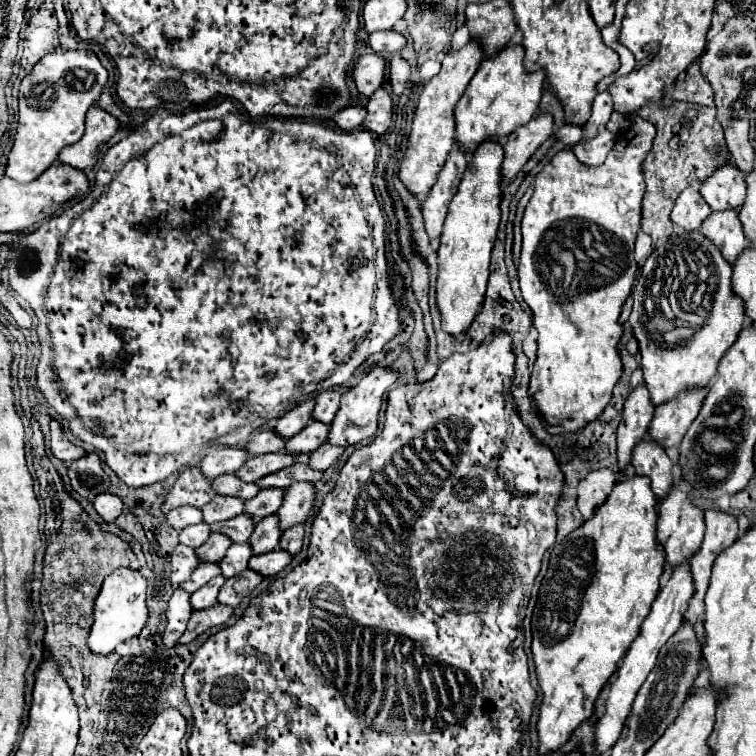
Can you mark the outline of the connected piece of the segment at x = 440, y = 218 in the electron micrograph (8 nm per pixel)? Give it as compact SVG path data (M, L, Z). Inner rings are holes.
M458 147L458 151L450 151L446 165L438 173L434 187L430 189L426 201L422 203L424 223L426 223L426 231L430 235L430 241L440 237L448 205L458 189L458 183L466 169L466 161L468 161L468 153L462 147Z

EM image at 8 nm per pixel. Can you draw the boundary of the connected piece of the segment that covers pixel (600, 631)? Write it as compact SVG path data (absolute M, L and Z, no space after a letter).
M626 475L624 481L616 481L606 501L594 511L594 515L572 531L566 541L558 543L550 555L550 567L538 591L538 603L532 615L532 655L536 663L536 675L544 693L538 735L540 753L560 749L570 733L594 713L594 703L618 669L620 659L628 651L630 643L638 637L640 625L650 611L658 593L658 579L664 571L664 547L656 539L658 501L648 485L648 477Z

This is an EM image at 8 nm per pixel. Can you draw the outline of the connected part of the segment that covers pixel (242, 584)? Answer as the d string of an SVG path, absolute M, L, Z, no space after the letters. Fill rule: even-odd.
M246 569L244 573L230 577L224 583L224 587L220 589L218 601L224 605L230 605L230 607L238 607L242 603L242 599L248 597L262 583L262 579L264 577L260 573L256 573L254 569Z

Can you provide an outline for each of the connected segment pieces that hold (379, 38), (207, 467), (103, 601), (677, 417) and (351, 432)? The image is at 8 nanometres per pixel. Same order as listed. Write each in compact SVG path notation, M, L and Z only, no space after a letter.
M376 31L370 35L370 47L376 53L398 53L404 49L406 45L406 37L402 33L396 31Z
M222 447L222 449L214 449L210 451L202 463L200 469L206 477L218 477L224 473L236 473L236 469L240 469L240 465L244 465L244 461L248 461L248 453L244 453L244 447Z
M120 567L110 577L104 579L100 595L96 597L94 623L92 623L90 637L88 637L88 647L94 653L106 655L114 651L116 645L138 635L144 629L150 617L148 605L146 605L146 589L148 589L148 581L140 575L140 571L130 569L130 567Z
M688 389L688 393L682 393L676 401L658 405L648 431L650 437L666 449L680 443L692 421L698 417L706 393L708 389Z
M378 365L372 367L358 385L354 385L348 393L342 395L340 411L336 413L336 417L332 421L328 441L332 445L356 445L356 443L372 437L376 433L376 427L378 427L378 415L382 409L384 395L396 385L398 377L400 377L400 373L392 367L378 367Z

